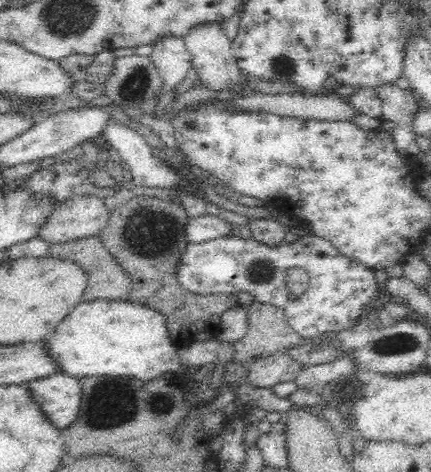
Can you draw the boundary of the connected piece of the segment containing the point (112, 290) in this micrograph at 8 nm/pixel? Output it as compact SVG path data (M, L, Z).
M97 236L72 240L66 243L52 244L47 251L47 255L49 257L72 261L83 269L87 284L81 293L82 302L96 299L124 301L128 297L131 288L129 277L113 260L113 257L108 250L104 248L104 244L97 238Z

